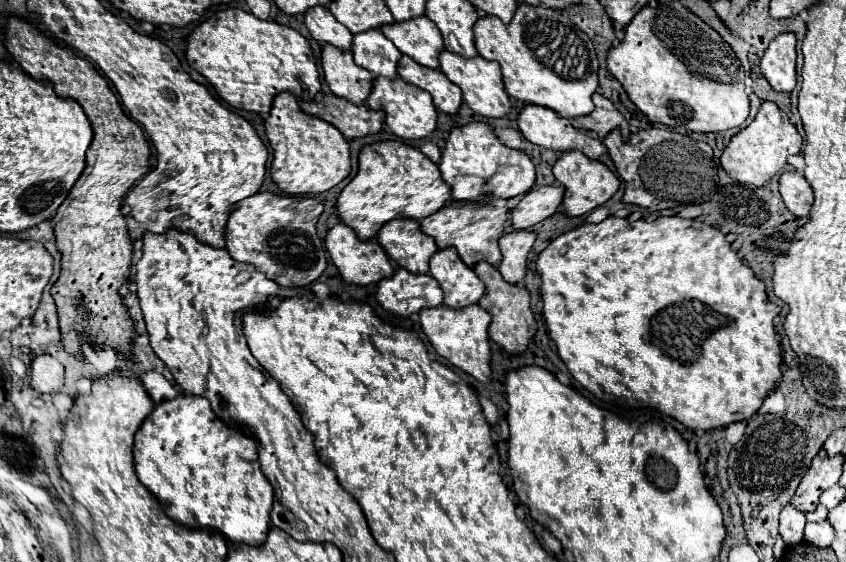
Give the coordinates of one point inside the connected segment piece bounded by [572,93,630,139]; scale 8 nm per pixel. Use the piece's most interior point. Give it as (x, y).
(605, 117)

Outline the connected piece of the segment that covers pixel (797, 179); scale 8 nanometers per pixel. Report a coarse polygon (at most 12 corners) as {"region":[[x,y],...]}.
{"region":[[782,173],[788,211],[810,217],[814,193],[802,173]]}

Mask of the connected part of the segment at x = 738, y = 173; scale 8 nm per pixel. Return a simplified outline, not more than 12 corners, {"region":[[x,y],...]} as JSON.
{"region":[[764,101],[720,163],[732,179],[764,187],[800,153],[802,137]]}

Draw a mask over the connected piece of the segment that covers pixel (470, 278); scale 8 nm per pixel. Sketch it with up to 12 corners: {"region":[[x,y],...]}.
{"region":[[438,249],[430,275],[448,307],[478,303],[480,277],[454,249]]}

